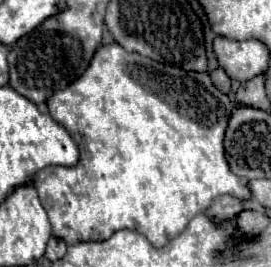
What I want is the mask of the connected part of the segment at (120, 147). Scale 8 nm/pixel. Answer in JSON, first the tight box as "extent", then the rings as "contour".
{"extent":[35,43,251,247],"contour":[[[111,43],[111,45],[101,45],[91,61],[91,65],[87,67],[87,71],[75,81],[71,83],[67,89],[57,91],[49,101],[47,101],[47,111],[53,115],[55,121],[59,121],[77,141],[79,151],[81,151],[81,159],[75,167],[47,167],[43,171],[37,173],[35,177],[35,189],[39,193],[41,205],[45,207],[51,227],[53,227],[53,235],[63,239],[67,245],[75,245],[79,241],[105,241],[109,239],[115,231],[119,229],[131,229],[131,231],[139,231],[153,247],[161,247],[167,241],[163,241],[163,227],[165,227],[165,237],[167,235],[179,235],[183,231],[183,227],[199,213],[207,211],[213,203],[213,199],[217,199],[219,195],[233,195],[237,199],[251,199],[251,189],[247,187],[247,183],[235,175],[225,159],[225,147],[223,147],[223,139],[225,139],[225,129],[229,123],[229,117],[233,113],[233,103],[231,99],[221,93],[209,79],[207,73],[195,73],[195,71],[185,71],[181,67],[169,67],[169,65],[161,65],[149,57],[143,57],[139,53],[129,53],[125,51],[121,45]]]}

